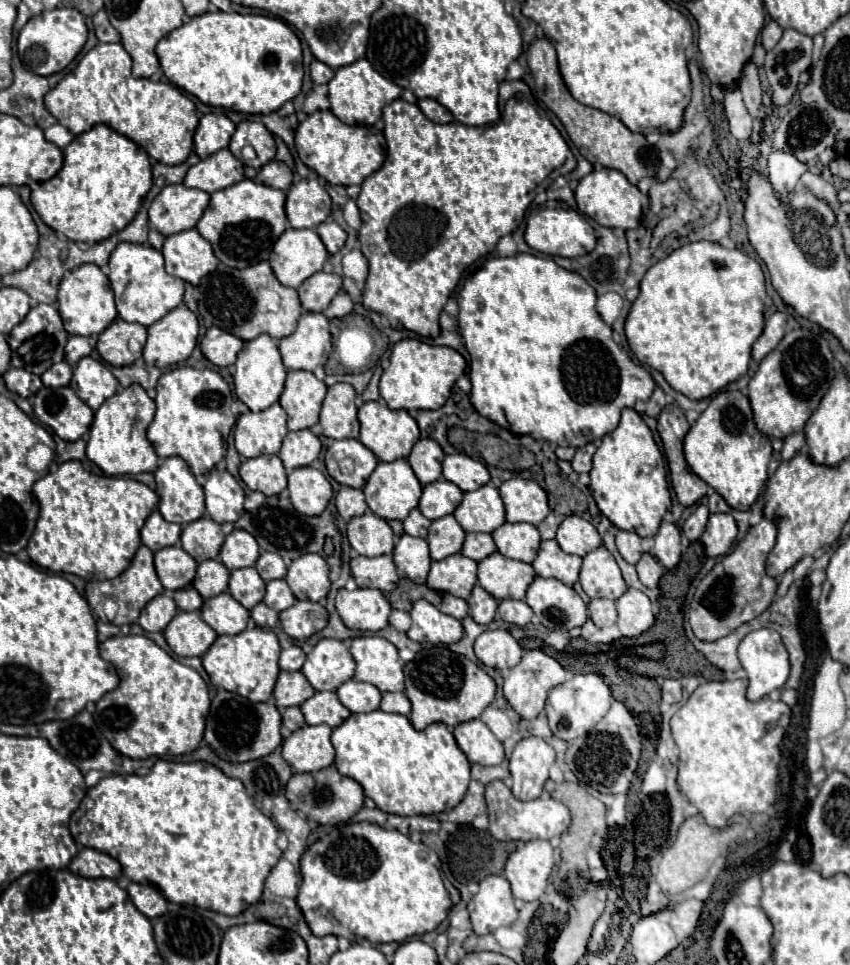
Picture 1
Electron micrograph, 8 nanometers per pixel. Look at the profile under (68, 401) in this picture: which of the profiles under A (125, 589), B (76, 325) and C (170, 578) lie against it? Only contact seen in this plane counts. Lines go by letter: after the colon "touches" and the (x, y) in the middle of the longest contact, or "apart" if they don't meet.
A: apart
B: apart
C: apart

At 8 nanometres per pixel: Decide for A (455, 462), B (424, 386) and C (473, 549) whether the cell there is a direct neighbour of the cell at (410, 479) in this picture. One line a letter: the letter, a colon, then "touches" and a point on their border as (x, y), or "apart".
A: apart
B: apart
C: apart

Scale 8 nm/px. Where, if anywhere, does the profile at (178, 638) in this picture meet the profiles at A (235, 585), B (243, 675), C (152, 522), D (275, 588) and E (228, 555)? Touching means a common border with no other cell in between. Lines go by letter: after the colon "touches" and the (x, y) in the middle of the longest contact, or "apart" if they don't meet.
A: apart
B: touches (210, 646)
C: apart
D: apart
E: apart

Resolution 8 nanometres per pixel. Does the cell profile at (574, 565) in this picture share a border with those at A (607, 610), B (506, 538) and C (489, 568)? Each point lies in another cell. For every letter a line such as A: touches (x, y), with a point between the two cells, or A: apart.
A: apart
B: touches (537, 553)
C: touches (533, 569)

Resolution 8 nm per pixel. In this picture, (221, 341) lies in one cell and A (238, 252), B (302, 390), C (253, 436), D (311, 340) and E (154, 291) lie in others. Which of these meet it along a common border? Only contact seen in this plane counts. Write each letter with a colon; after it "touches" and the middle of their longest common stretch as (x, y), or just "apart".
A: apart
B: apart
C: apart
D: apart
E: apart

